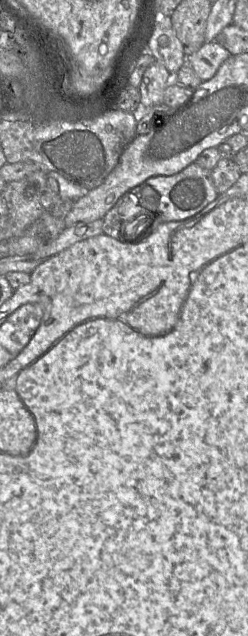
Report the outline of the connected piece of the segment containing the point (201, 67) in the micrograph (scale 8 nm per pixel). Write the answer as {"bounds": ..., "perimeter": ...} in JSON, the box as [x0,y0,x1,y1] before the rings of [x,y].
{"bounds":[187,42,231,81],"perimeter":[[[205,42],[187,61],[202,81],[210,80],[231,54],[217,42]]]}

